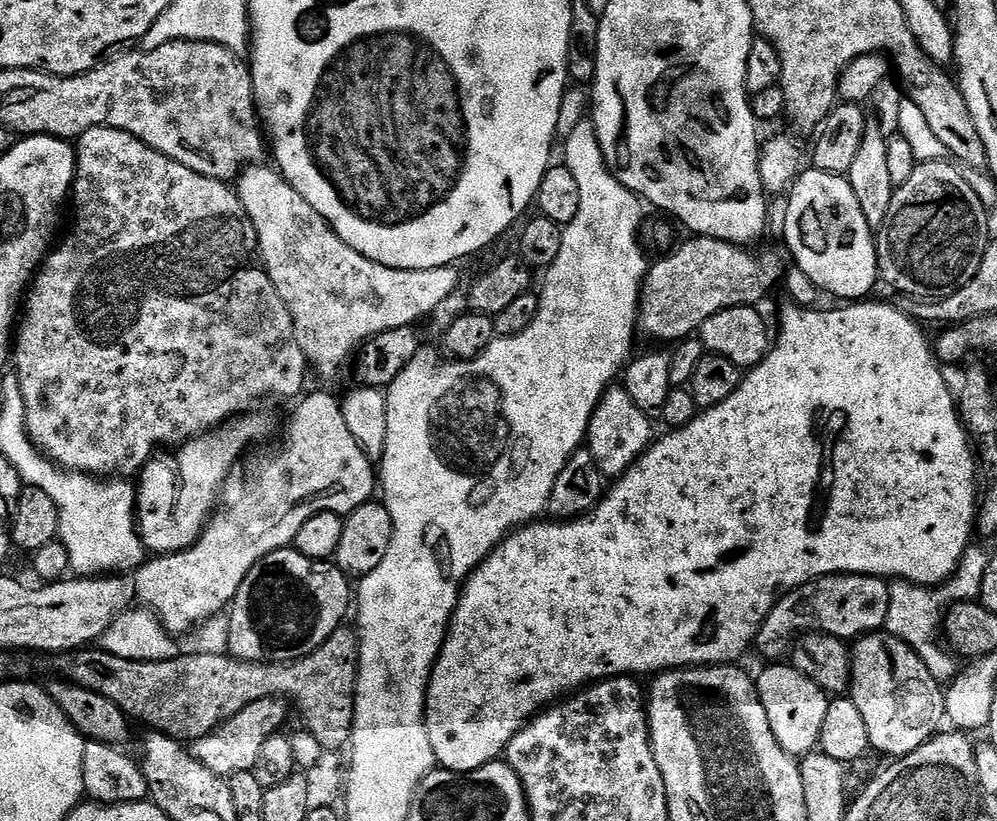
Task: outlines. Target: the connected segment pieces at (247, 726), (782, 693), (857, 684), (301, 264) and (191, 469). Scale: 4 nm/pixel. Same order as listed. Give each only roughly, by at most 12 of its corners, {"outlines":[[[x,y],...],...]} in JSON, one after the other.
{"outlines":[[[280,698],[246,710],[195,741],[202,766],[250,772],[266,738],[283,729]],[[788,662],[755,677],[774,738],[793,758],[820,743],[829,695]],[[906,642],[851,645],[870,745],[901,758],[937,735],[945,689]],[[275,167],[235,181],[259,263],[324,380],[413,327],[459,267],[346,246]],[[244,414],[144,465],[136,518],[152,554],[202,535],[236,459],[272,432]]]}

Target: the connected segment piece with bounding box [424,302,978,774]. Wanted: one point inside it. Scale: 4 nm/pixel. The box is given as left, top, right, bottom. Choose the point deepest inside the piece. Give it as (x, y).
(843, 452)

